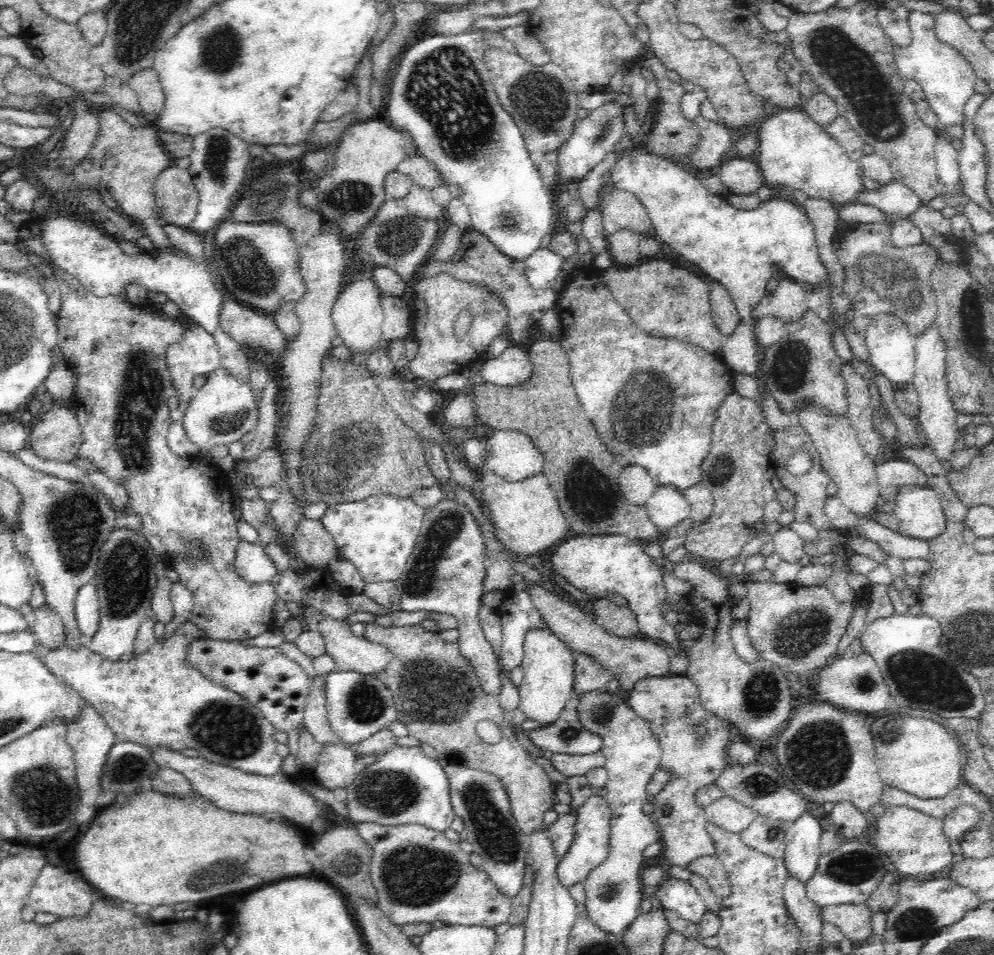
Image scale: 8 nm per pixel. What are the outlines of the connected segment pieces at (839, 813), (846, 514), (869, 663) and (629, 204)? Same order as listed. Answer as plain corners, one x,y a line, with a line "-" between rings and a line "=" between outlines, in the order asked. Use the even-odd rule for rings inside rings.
838,802
832,810
832,822
842,840
860,840
868,826
866,816
852,802
=
830,496
826,500
826,516
830,518
830,522
834,524
834,528
838,528
838,532
848,532
848,530
858,530
860,536
866,540
872,540
874,544
878,544
884,552
892,554
894,558
900,560
910,560
910,558
920,558
920,560
928,560
930,556
930,544
928,540
920,540
920,538
908,538
908,536
900,536
894,534
890,528
878,524
872,518
860,518
854,516
844,504
842,500
836,496
=
866,650
864,654
844,658
844,656
834,656
824,668
820,668
820,684
818,684
818,700
830,702
838,708
844,710
854,710
854,712
876,712
876,710
886,710
888,702
892,700
890,688
884,682
884,674
876,662
874,656
870,656
=
622,188
602,190
598,206
602,208
606,236
620,230
644,234
652,228
652,218
650,218
648,208
638,200
636,194
628,190
622,190

